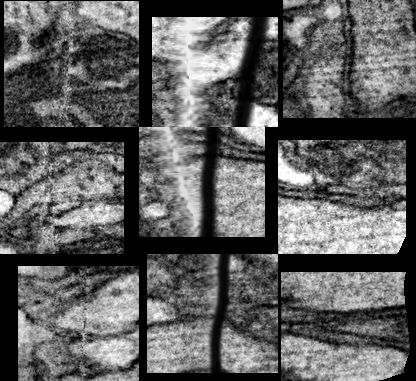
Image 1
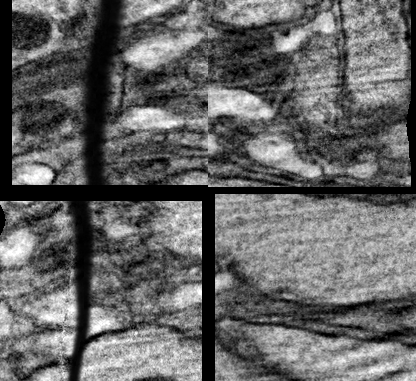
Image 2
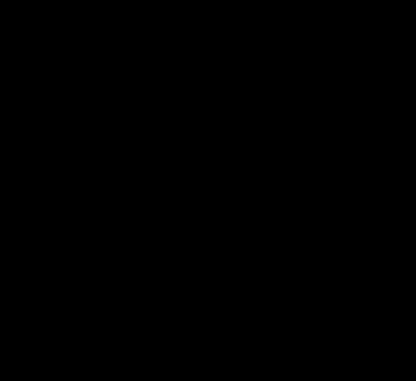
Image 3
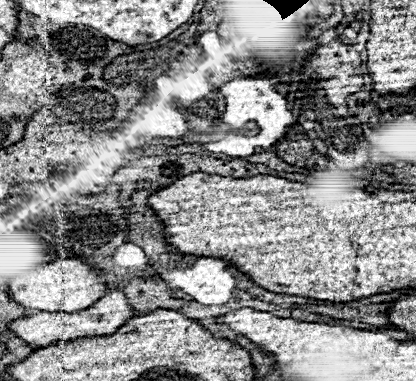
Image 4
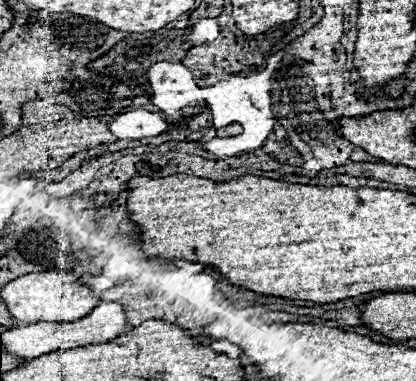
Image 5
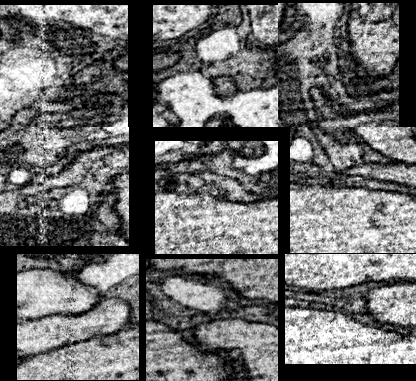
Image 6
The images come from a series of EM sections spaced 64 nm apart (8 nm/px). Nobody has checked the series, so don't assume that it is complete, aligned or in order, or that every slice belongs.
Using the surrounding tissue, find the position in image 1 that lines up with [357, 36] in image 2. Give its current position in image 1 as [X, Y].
[364, 22]

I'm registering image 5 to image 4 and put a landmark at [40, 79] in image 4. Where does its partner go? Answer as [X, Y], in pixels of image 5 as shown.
[41, 69]

